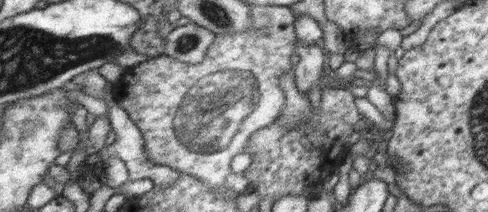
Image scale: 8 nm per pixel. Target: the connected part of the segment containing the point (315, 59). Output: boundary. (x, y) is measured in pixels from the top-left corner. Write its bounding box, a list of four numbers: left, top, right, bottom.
[294,43,327,98]

